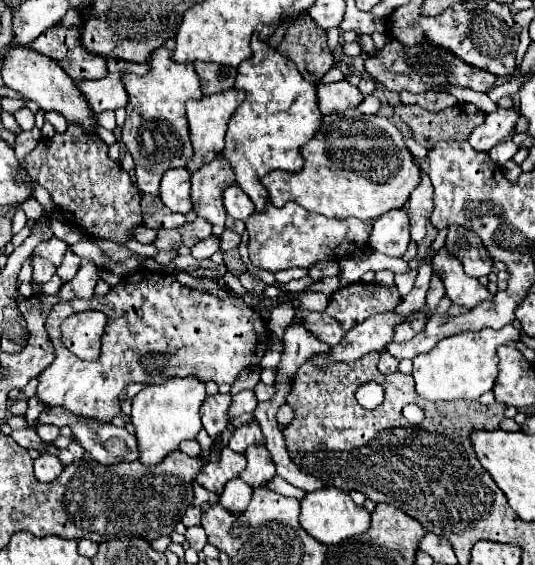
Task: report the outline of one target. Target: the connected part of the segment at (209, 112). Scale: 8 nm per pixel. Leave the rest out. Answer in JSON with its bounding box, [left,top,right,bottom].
[186,88,244,172]

